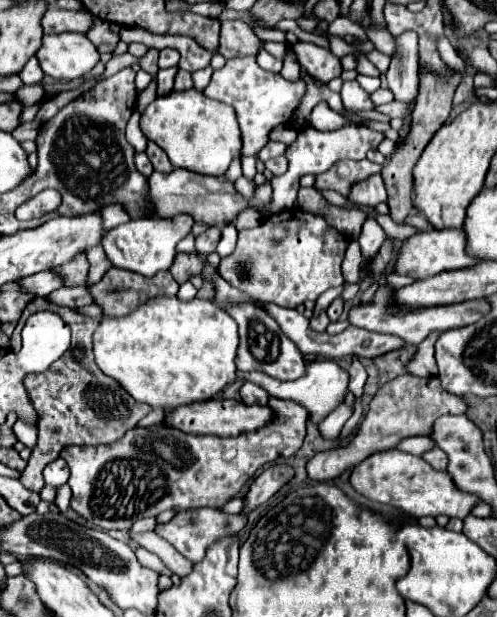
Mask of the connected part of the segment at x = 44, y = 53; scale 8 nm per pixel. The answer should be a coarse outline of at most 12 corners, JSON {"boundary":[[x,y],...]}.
{"boundary":[[45,34],[41,70],[75,80],[99,62],[85,34]]}

